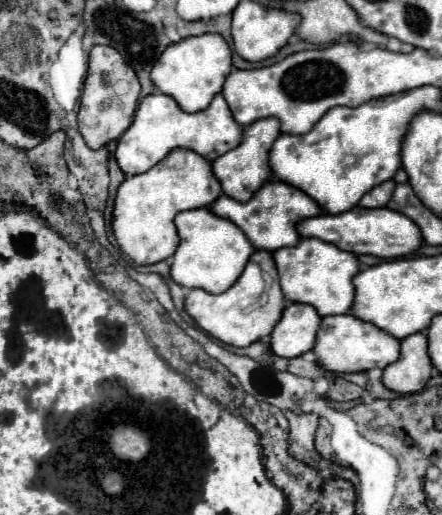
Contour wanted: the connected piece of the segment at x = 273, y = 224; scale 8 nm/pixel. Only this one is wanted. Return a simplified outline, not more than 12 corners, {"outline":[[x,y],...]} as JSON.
{"outline":[[283,181],[249,203],[221,195],[211,205],[255,249],[297,245],[297,221],[323,209]]}

